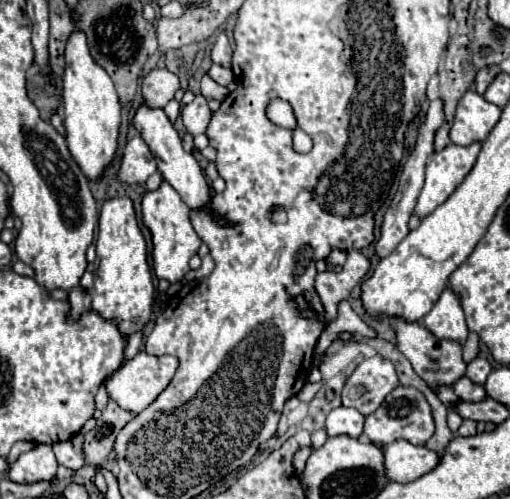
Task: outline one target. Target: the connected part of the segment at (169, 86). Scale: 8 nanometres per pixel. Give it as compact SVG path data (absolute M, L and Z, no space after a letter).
M153 68L141 82L143 98L151 108L163 108L179 88L179 78L167 68Z

